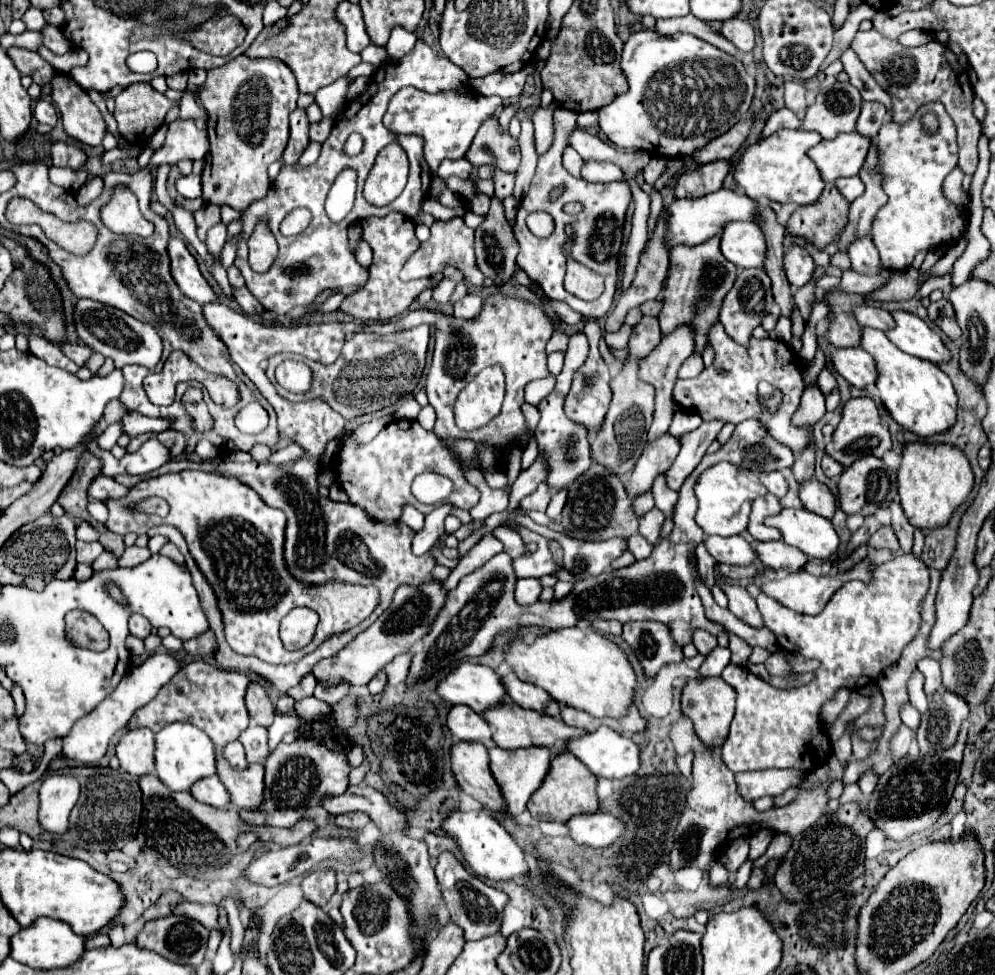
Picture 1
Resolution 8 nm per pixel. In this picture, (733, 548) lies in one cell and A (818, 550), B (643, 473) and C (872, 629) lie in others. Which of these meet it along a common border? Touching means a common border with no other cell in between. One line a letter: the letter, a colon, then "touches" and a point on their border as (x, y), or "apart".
A: apart
B: apart
C: apart

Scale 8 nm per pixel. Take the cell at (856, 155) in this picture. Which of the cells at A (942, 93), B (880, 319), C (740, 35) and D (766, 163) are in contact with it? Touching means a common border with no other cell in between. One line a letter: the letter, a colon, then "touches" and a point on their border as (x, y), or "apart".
A: apart
B: apart
C: apart
D: touches (815, 163)

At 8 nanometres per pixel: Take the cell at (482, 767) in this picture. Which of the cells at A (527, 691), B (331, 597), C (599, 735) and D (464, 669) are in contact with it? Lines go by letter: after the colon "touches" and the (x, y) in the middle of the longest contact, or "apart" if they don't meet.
A: apart
B: apart
C: apart
D: apart

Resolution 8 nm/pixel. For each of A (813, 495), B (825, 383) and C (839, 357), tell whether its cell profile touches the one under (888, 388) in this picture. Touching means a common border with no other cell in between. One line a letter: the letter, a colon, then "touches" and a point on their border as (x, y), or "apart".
A: apart
B: apart
C: touches (873, 361)

